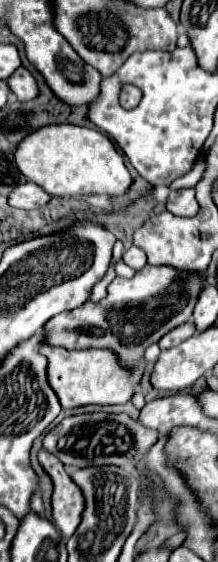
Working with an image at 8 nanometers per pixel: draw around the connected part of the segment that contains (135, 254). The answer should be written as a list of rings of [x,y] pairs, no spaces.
[[[136,246],[128,248],[128,250],[122,254],[122,260],[124,260],[124,264],[128,264],[128,266],[134,268],[134,270],[140,270],[140,268],[146,266],[146,254],[144,254],[140,248],[136,248]]]

